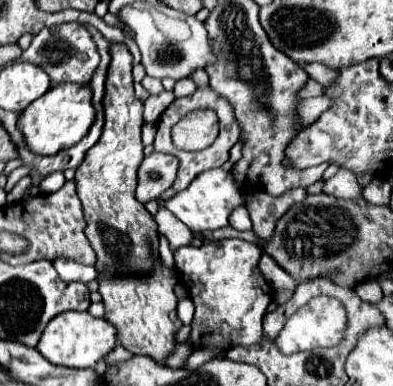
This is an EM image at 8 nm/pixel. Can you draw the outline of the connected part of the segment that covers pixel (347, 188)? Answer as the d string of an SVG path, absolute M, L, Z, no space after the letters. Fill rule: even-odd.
M338 170L336 176L324 182L322 190L326 194L336 196L336 198L358 200L363 198L362 191L358 183L357 176L354 176L350 170Z

